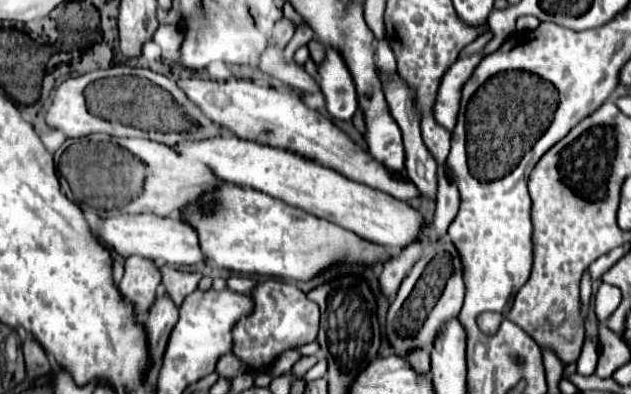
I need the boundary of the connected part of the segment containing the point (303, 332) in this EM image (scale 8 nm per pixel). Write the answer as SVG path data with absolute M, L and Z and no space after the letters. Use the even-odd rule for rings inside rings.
M266 280L256 286L252 296L256 300L254 314L240 320L234 328L234 354L244 360L248 368L264 370L280 356L282 350L316 340L320 310L318 304L308 300L302 290L280 280Z

